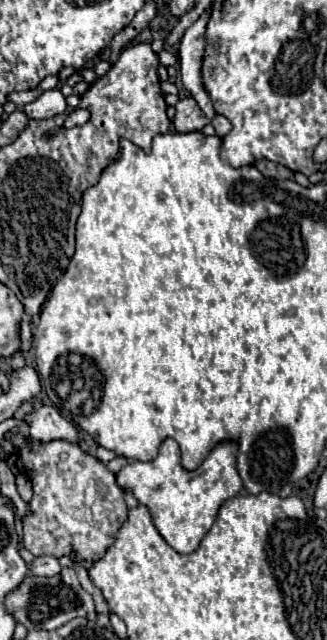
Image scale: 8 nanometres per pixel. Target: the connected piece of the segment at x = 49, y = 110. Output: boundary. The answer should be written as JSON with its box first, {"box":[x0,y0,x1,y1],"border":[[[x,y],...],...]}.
{"box":[24,89,66,119],"border":[[[60,89],[44,91],[34,103],[24,105],[24,113],[30,119],[50,119],[54,115],[60,115],[66,111],[66,99],[60,93]]]}

